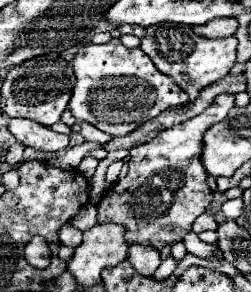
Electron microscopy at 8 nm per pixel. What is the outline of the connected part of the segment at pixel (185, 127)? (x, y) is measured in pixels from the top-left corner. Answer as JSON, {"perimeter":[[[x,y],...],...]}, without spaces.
{"perimeter":[[[221,94],[199,116],[195,116],[195,118],[179,124],[179,126],[161,130],[153,140],[131,148],[129,150],[131,160],[129,160],[127,176],[123,180],[119,180],[117,184],[113,184],[97,206],[99,222],[121,222],[121,224],[125,224],[127,226],[127,236],[125,236],[127,244],[143,244],[143,246],[153,246],[153,248],[161,250],[163,246],[173,246],[177,242],[183,242],[185,234],[191,232],[195,218],[201,216],[213,200],[213,192],[207,186],[207,172],[205,172],[203,162],[201,162],[203,134],[213,124],[221,122],[233,106],[235,106],[235,96],[233,94]]]}

